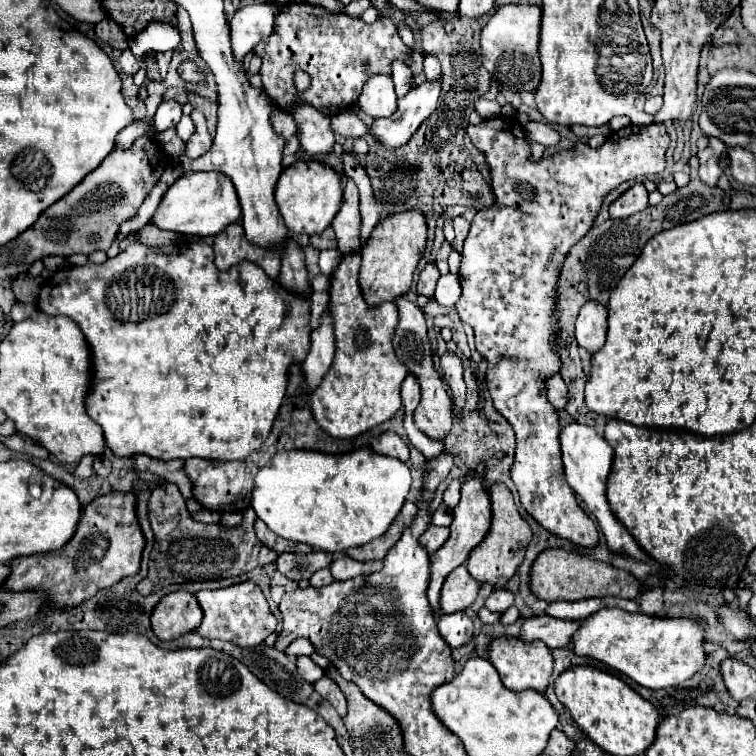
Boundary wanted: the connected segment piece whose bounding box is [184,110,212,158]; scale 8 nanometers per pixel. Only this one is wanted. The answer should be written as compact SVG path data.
M194 110L194 124L196 124L196 132L190 136L190 140L186 142L186 150L184 150L188 158L200 158L212 146L212 136L206 128L206 118L200 110Z

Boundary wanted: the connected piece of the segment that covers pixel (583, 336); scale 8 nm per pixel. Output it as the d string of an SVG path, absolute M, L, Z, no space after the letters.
M586 302L576 318L576 342L580 348L596 354L606 342L608 310L598 302Z

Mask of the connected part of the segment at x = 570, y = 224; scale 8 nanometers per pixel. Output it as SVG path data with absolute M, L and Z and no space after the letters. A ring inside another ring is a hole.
M498 116L484 120L478 126L468 126L466 134L472 144L484 152L486 162L492 168L492 190L494 190L494 206L490 210L480 210L468 232L462 250L460 264L460 286L462 296L456 302L456 310L464 322L474 328L476 334L476 350L488 360L488 392L494 402L494 408L512 424L516 432L516 460L512 466L512 480L518 488L520 502L524 510L540 522L548 532L566 538L580 546L596 546L598 530L596 524L586 516L586 512L578 506L572 488L564 480L562 470L562 454L560 454L560 416L558 410L548 402L546 396L546 380L560 372L562 360L556 354L558 342L558 326L556 326L556 284L560 278L562 262L570 248L588 234L592 222L596 220L604 196L632 178L650 178L660 174L666 166L664 154L668 150L670 138L666 134L664 124L650 126L626 126L618 132L612 132L600 148L590 148L588 144L576 144L574 150L560 152L552 158L542 158L538 162L530 162L528 140L518 124L518 120L508 116Z

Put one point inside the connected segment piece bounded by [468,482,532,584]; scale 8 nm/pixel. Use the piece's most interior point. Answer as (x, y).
(496, 558)

